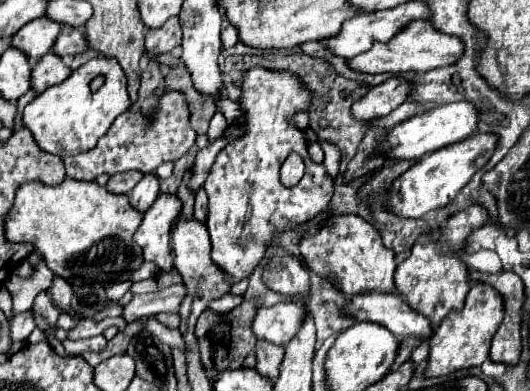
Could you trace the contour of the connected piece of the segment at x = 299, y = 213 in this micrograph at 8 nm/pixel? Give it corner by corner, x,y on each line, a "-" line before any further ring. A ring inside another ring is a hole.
265,68
245,72
241,108
247,116
247,134
227,144
217,154
205,180
209,196
205,226
211,236
211,260
227,274
231,286
255,270
279,228
315,218
333,196
333,180
325,166
309,158
303,132
287,122
295,112
305,110
309,100
311,92
303,90
301,82
289,72
271,72
-
291,152
303,156
305,176
297,186
285,188
279,180
279,170

